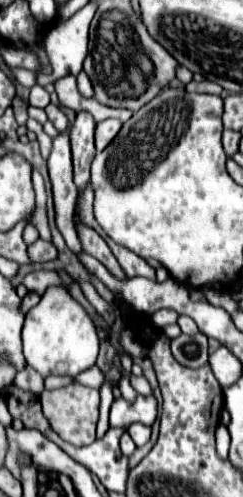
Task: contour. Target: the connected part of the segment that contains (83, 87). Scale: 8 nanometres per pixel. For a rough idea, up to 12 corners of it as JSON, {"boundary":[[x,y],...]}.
{"boundary":[[83,70],[77,75],[77,86],[84,97],[94,96],[91,81]]}

